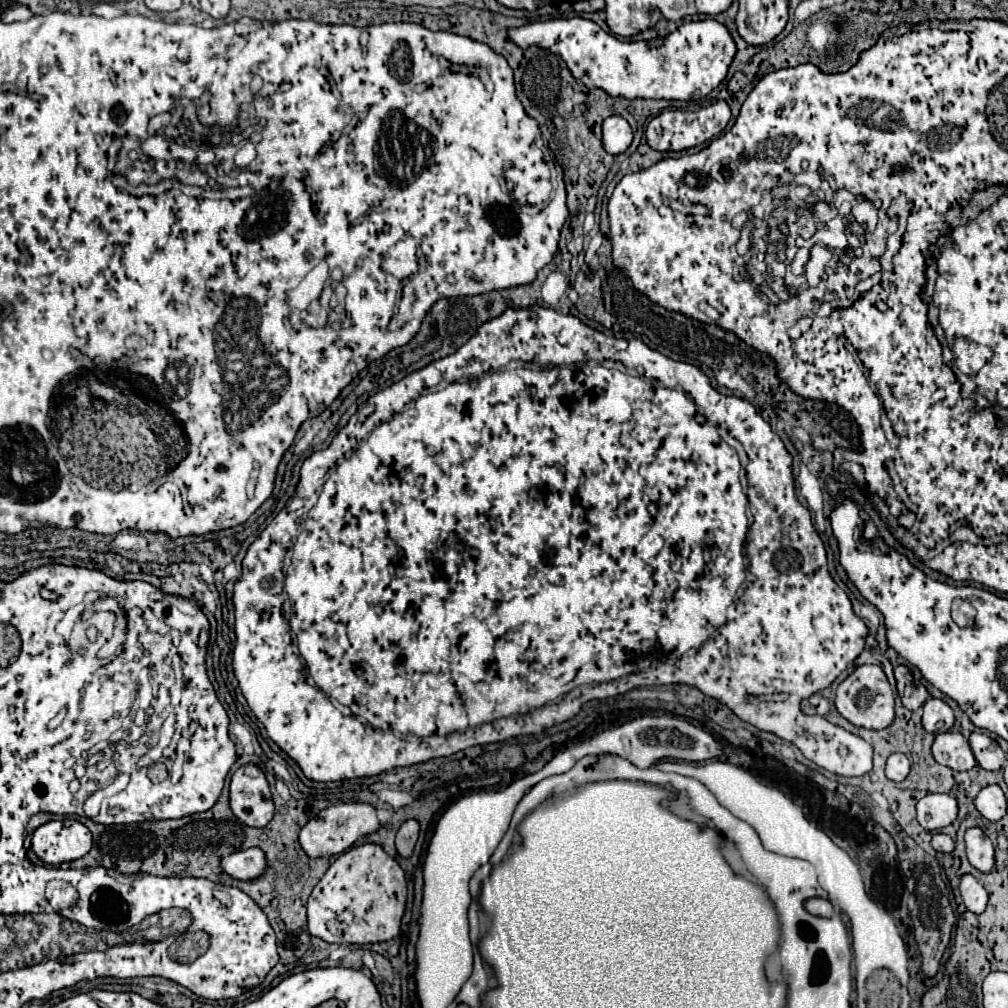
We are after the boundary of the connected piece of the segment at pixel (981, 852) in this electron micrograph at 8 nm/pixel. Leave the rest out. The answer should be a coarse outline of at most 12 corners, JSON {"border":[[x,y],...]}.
{"border":[[979,827],[965,833],[969,863],[991,873],[995,847]]}

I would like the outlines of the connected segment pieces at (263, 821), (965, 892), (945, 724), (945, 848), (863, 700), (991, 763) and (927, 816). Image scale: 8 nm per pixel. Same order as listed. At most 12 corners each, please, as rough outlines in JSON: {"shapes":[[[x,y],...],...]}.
{"shapes":[[[247,763],[231,777],[231,811],[249,827],[273,819],[263,771]],[[971,875],[961,877],[961,897],[971,913],[983,913],[985,887]],[[941,699],[923,705],[923,727],[947,733],[955,723],[953,709]],[[935,833],[931,845],[935,851],[951,853],[953,839],[945,833]],[[877,665],[837,687],[837,711],[857,727],[887,729],[893,689]],[[971,733],[969,745],[977,763],[997,771],[1005,753],[985,733]],[[927,793],[917,803],[923,829],[939,831],[957,819],[951,795]]]}

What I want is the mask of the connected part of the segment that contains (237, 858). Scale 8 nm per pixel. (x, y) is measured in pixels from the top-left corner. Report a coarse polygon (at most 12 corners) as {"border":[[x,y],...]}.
{"border":[[261,849],[237,851],[221,861],[235,879],[255,879],[267,867]]}

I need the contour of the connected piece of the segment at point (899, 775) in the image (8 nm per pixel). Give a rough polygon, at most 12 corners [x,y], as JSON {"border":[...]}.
{"border":[[903,753],[887,759],[885,775],[903,781],[911,769]]}

